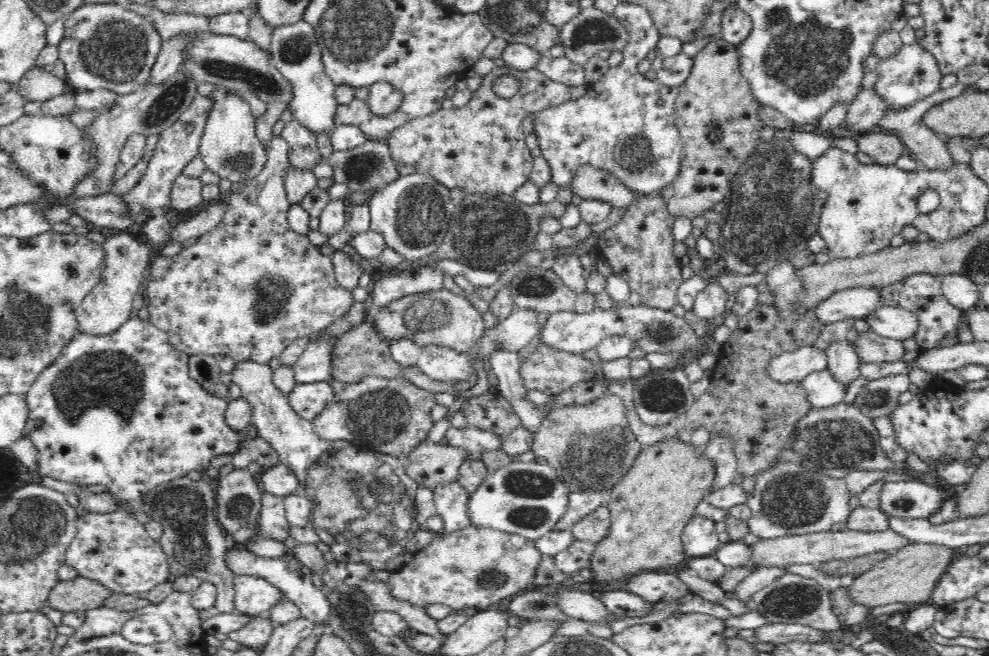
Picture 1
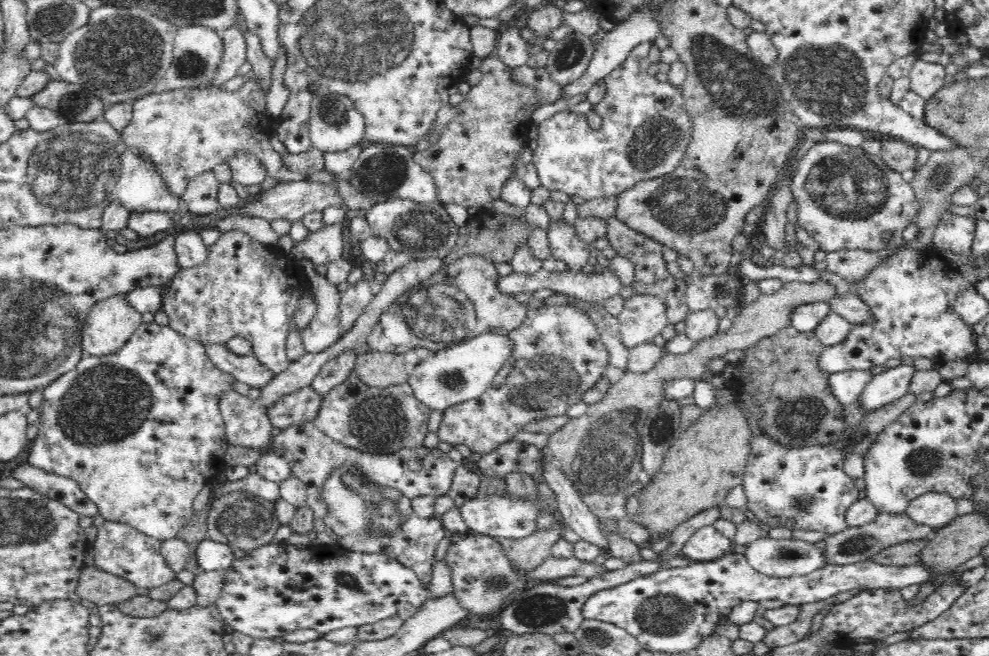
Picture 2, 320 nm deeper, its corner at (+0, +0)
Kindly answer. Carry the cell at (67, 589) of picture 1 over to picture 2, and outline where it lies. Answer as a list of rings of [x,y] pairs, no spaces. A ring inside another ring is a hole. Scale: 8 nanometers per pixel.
[[[94,565],[81,570],[77,593],[96,606],[116,605],[138,595],[138,588],[125,578],[110,574]]]

